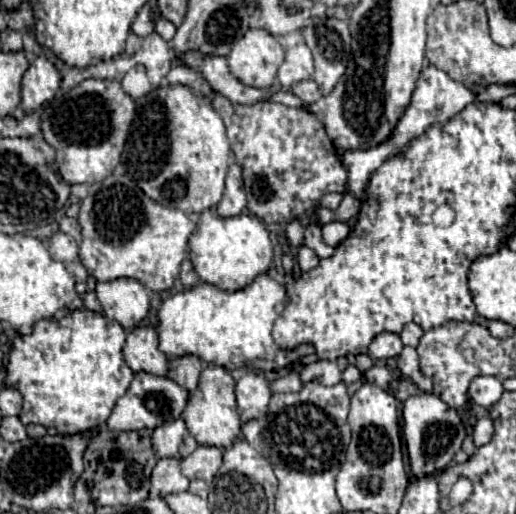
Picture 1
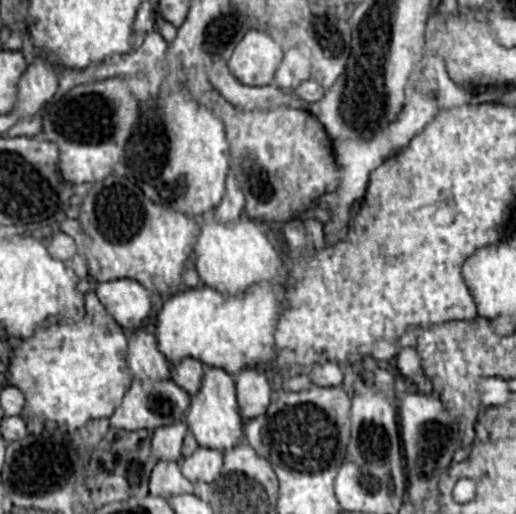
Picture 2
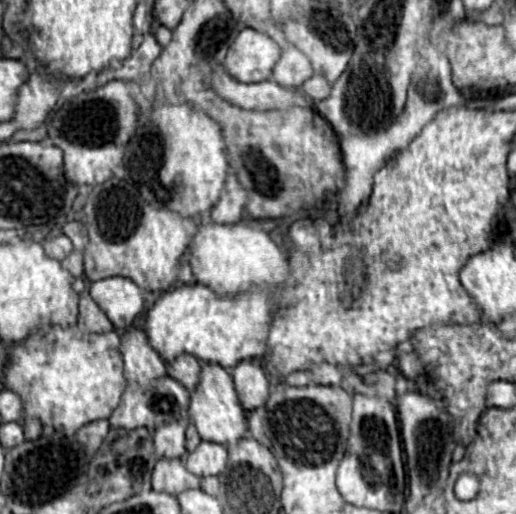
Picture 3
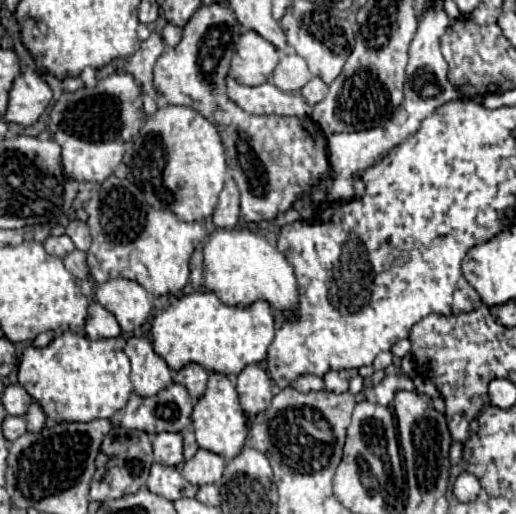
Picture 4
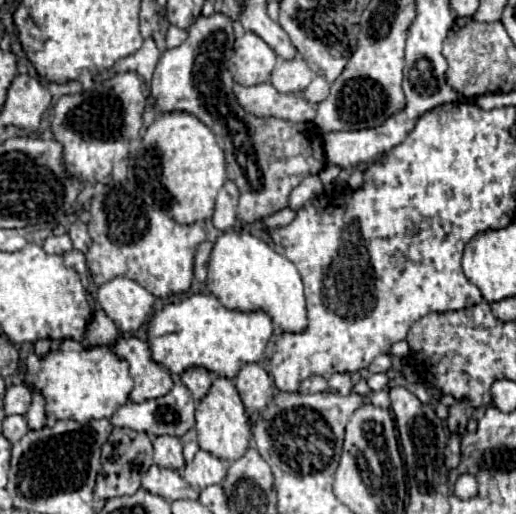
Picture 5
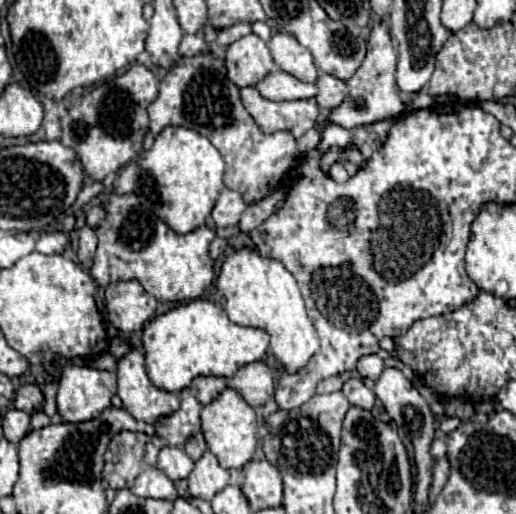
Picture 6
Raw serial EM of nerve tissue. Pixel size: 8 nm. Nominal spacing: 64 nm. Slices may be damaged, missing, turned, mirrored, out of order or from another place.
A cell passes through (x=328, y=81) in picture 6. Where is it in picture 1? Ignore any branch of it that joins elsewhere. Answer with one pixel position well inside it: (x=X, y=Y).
(x=308, y=91)

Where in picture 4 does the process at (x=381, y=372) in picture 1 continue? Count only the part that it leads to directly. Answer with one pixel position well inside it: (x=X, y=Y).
(x=390, y=384)

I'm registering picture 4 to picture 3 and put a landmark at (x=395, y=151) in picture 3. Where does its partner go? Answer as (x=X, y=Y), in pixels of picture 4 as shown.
(x=393, y=148)

